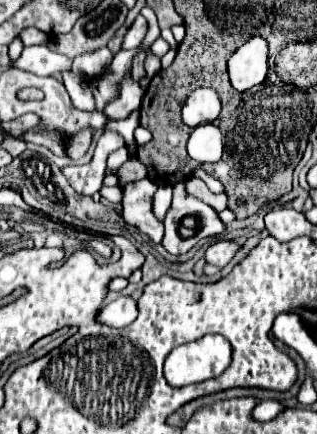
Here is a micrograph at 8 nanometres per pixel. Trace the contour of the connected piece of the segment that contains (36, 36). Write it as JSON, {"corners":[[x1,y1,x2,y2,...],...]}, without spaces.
{"corners":[[34,28,24,30,24,32,20,34,20,40,22,40,24,46,32,46,32,44,46,44,46,42,48,42,48,38,46,38,40,30,34,30]]}

